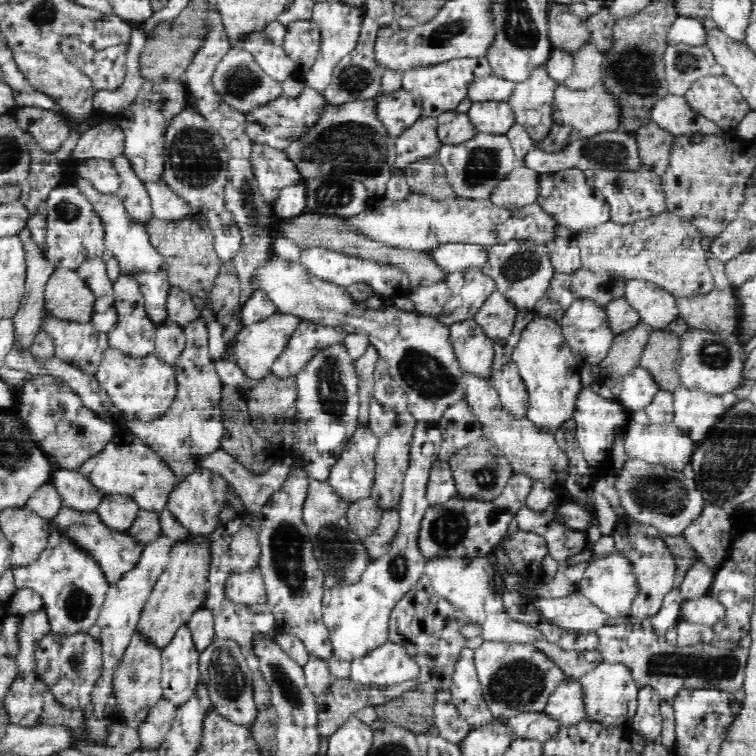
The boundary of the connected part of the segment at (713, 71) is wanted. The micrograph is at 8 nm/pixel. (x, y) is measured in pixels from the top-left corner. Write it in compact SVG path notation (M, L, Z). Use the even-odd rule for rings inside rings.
M667 46L663 54L666 94L684 97L693 82L702 78L723 77L724 67L720 66L713 54L704 46Z

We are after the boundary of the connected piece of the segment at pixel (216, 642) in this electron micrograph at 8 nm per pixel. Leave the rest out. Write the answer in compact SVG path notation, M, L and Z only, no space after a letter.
M215 636L204 650L199 651L199 672L209 693L212 710L231 723L253 727L258 713L254 707L253 687L248 654L238 640L230 637Z

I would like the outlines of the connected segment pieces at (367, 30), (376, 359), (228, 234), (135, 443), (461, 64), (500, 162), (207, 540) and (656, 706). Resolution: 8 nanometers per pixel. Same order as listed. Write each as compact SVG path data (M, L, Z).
M364 16L359 32L359 39L354 50L338 62L334 68L334 75L327 92L323 95L324 100L332 105L348 103L350 100L366 101L373 99L383 89L384 77L374 64L374 43L378 29L381 26L372 17Z
M369 343L369 348L366 352L356 360L356 372L360 377L360 388L358 392L361 403L359 412L359 423L368 424L370 404L374 398L374 372L376 371L377 365L381 362L382 358L378 352L378 348L374 343Z
M191 106L185 112L182 112L182 115L179 115L168 128L165 143L165 166L162 177L174 189L174 192L177 192L182 197L182 200L189 206L190 213L197 215L213 233L214 248L222 262L233 260L238 254L238 250L242 248L242 244L244 244L242 230L234 214L231 213L230 209L226 208L224 192L228 179L228 160L229 157L221 136L210 129L210 126L198 114L196 108Z
M127 429L115 434L98 454L79 464L75 471L93 484L103 496L128 496L134 499L140 509L152 512L165 509L169 494L181 481L171 464L162 460L162 457L146 444L146 440L138 438Z
M461 58L438 64L430 68L414 68L401 78L402 88L418 103L420 115L424 118L436 119L447 111L455 111L461 100L467 98L468 84L474 78L488 76L491 73L487 58Z
M476 131L462 144L440 146L436 156L446 170L455 196L464 199L486 199L494 184L504 180L510 171L523 167L523 160L516 157L509 136L502 133Z
M188 531L186 536L173 541L170 547L169 564L158 578L138 624L138 628L148 632L160 648L166 646L182 626L187 625L194 613L204 608L213 556L213 542L212 533L192 531Z
M646 685L639 689L637 710L633 716L632 726L646 740L660 741L662 724L660 703L662 701L663 699L654 687Z

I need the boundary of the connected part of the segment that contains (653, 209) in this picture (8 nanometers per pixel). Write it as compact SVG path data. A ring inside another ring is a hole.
M640 167L625 171L596 169L584 170L584 172L593 188L605 195L605 200L609 205L609 222L611 224L626 227L667 212L662 179L658 173L652 172L648 168Z

